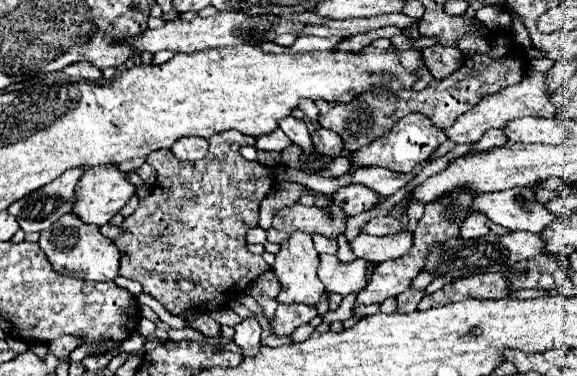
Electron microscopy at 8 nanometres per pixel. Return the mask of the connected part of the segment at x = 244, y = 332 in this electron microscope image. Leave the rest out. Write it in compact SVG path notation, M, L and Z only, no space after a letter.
M245 318L241 324L235 326L233 340L243 348L243 356L255 356L261 348L259 336L261 336L261 324L255 318Z

